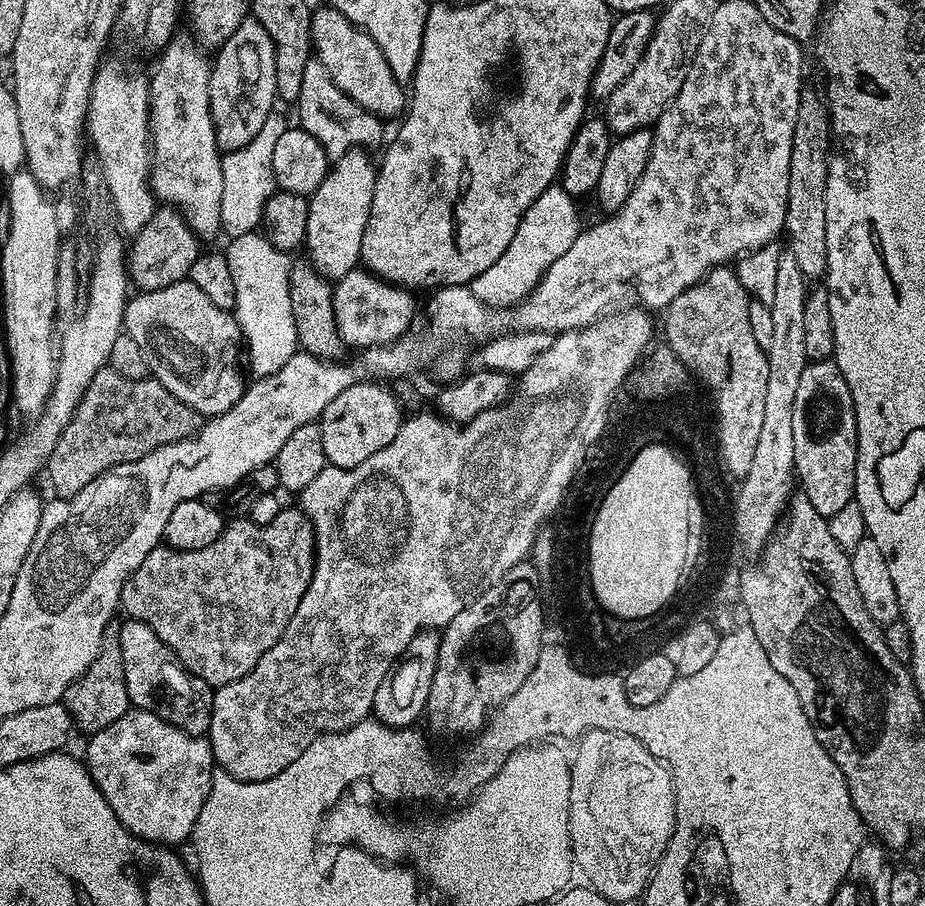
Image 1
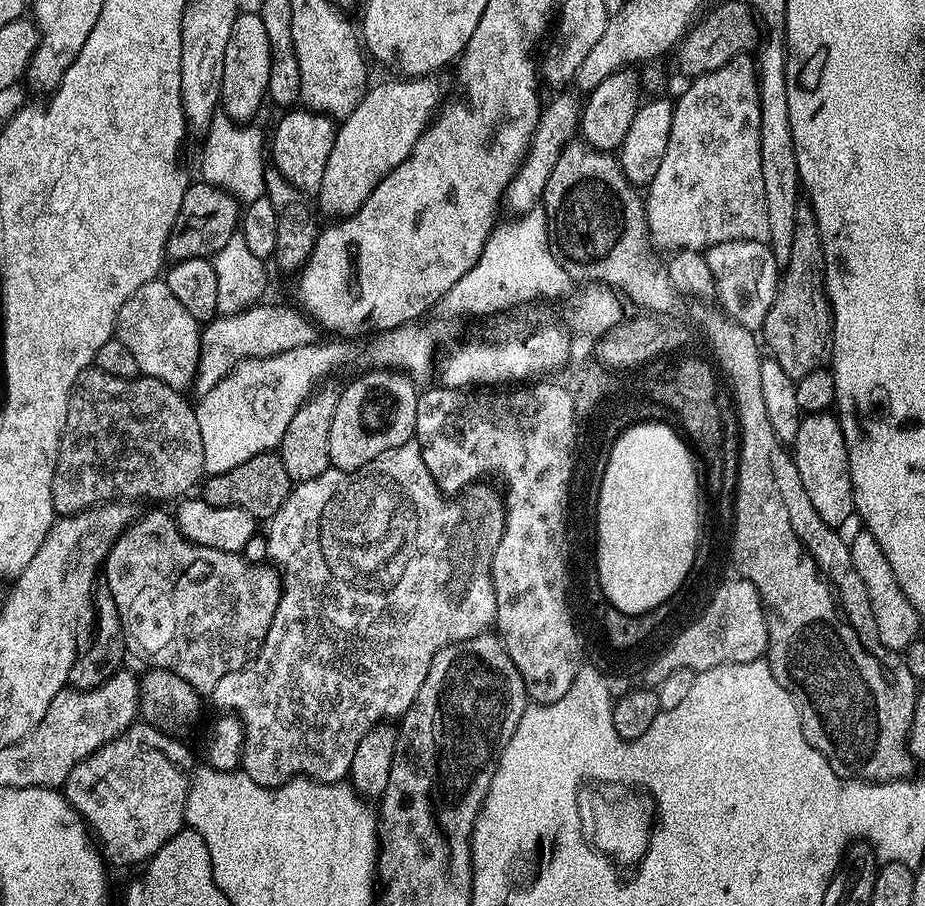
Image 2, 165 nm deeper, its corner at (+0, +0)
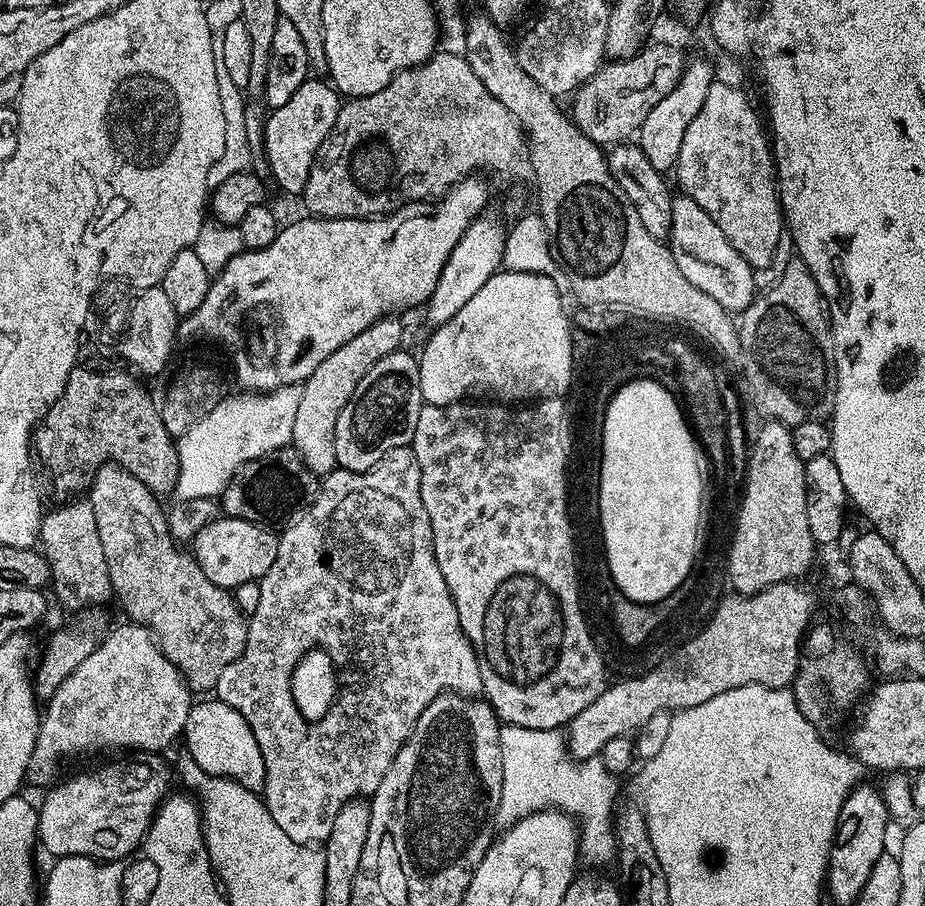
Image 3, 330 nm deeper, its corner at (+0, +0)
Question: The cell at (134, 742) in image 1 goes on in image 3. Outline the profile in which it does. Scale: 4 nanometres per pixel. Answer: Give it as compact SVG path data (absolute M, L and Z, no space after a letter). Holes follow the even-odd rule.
M148 754L143 757L145 760L108 764L97 772L84 772L70 780L61 779L55 786L49 787L44 801L38 804L38 840L42 848L52 856L93 856L96 862L111 862L131 854L144 841L144 835L169 791L170 764L162 757L160 754Z

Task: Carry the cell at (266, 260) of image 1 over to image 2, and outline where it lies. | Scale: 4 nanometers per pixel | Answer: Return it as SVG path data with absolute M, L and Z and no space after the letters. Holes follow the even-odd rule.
M336 342L340 344L307 344L294 350L279 352L277 356L265 356L254 360L242 360L214 390L203 393L199 397L200 404L195 405L198 418L198 430L202 430L202 454L204 470L208 476L226 474L226 470L234 470L234 466L242 466L246 458L254 458L254 454L262 454L279 449L282 434L286 434L286 426L290 426L290 418L304 405L312 395L314 387L322 376L328 375L334 368L343 364L352 364L361 359L362 348L356 342Z

